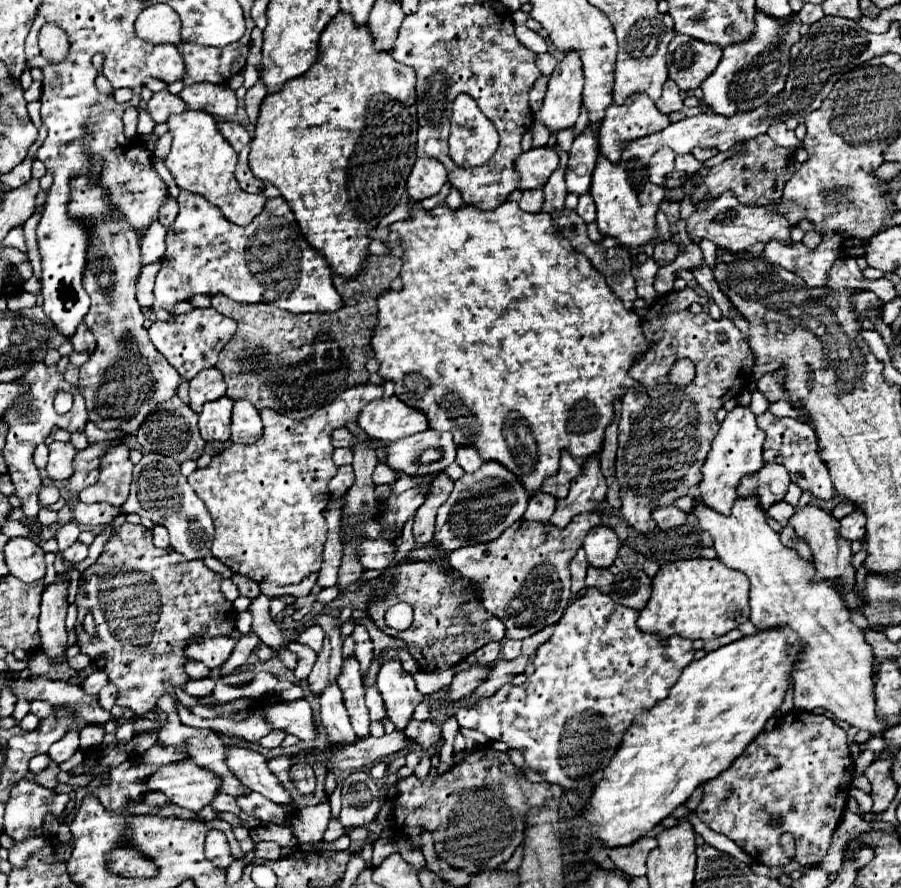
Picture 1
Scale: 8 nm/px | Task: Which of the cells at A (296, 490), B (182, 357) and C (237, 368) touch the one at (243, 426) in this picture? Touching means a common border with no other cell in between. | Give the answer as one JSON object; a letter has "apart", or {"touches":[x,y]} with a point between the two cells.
{"A":{"touches":[256,439]},"B":"apart","C":{"touches":[250,402]}}

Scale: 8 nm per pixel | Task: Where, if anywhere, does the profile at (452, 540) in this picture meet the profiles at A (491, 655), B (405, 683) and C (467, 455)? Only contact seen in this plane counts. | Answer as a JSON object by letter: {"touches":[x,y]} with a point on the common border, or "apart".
{"A":"apart","B":"apart","C":{"touches":[476,469]}}

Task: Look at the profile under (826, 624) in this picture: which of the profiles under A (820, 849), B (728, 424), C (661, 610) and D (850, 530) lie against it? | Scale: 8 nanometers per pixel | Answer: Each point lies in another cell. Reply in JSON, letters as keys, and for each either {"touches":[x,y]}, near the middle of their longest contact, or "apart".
{"A":{"touches":[803,710]},"B":{"touches":[717,510]},"C":{"touches":[748,580]},"D":"apart"}

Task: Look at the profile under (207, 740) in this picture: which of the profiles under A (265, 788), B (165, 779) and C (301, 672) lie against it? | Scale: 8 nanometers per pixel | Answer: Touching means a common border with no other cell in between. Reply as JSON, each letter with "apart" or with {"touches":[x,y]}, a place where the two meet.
{"A":{"touches":[232,773]},"B":{"touches":[207,769]},"C":"apart"}

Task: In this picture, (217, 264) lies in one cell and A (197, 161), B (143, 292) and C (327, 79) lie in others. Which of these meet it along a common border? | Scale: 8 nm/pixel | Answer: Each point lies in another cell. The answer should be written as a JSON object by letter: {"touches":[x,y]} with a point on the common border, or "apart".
{"A":{"touches":[220,209]},"B":{"touches":[154,287]},"C":{"touches":[304,237]}}

